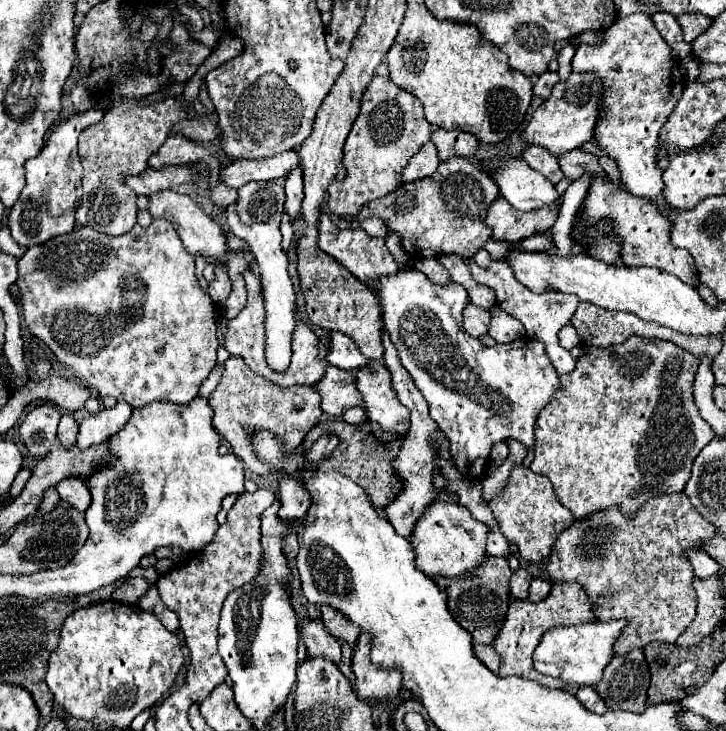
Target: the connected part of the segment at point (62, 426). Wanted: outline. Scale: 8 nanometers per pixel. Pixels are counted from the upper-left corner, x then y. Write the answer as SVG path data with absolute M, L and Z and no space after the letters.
M62 413L58 423L58 439L62 447L72 447L76 443L76 433L78 433L78 421L74 419L74 415Z

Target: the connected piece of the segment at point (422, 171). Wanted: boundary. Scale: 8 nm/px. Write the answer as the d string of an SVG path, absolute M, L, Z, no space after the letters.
M428 141L426 145L420 147L420 151L416 153L416 157L412 157L412 161L408 163L408 169L404 169L404 181L416 181L422 177L432 175L440 165L436 147L432 141Z

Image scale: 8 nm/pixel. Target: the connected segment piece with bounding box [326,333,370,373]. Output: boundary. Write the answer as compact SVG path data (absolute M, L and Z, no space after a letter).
M332 333L332 349L326 357L332 365L344 367L346 371L360 371L366 365L370 365L370 359L364 357L358 349L358 345L344 333Z

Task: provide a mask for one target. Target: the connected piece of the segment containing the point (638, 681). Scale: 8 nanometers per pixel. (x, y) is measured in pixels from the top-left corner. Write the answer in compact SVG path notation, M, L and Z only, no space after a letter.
M632 649L624 657L612 657L596 691L610 709L644 713L648 683L650 673L644 653L642 649Z

